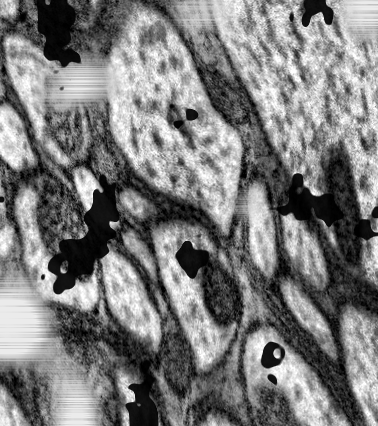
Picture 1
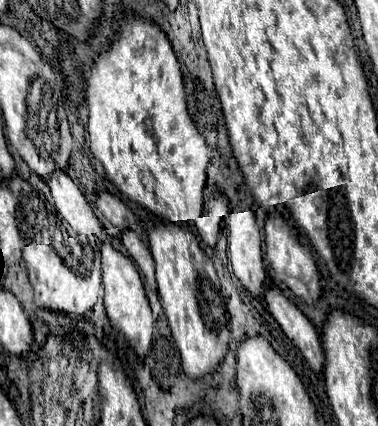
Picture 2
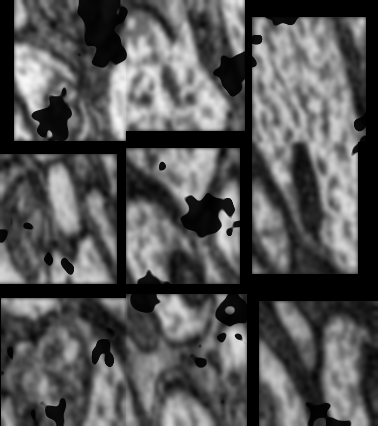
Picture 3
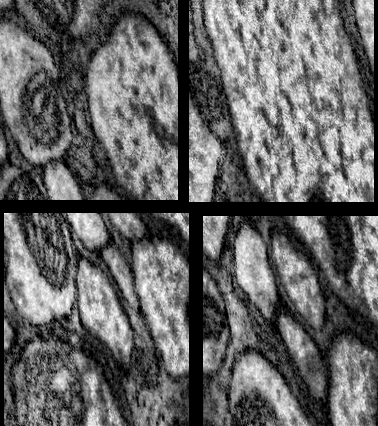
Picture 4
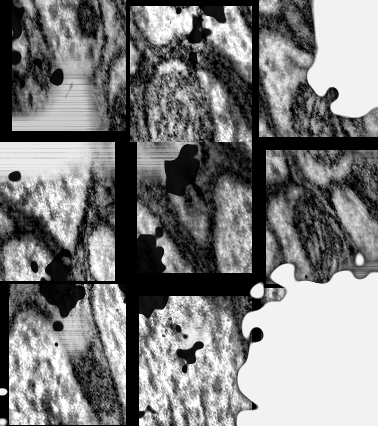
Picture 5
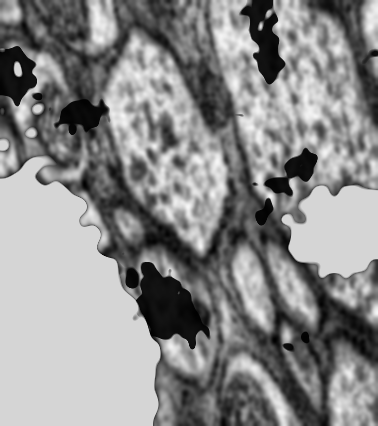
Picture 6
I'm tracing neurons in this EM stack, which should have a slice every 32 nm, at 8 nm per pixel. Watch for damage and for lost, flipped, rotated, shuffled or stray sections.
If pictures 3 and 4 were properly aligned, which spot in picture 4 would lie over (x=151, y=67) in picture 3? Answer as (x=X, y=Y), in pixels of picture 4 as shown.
(x=150, y=76)

